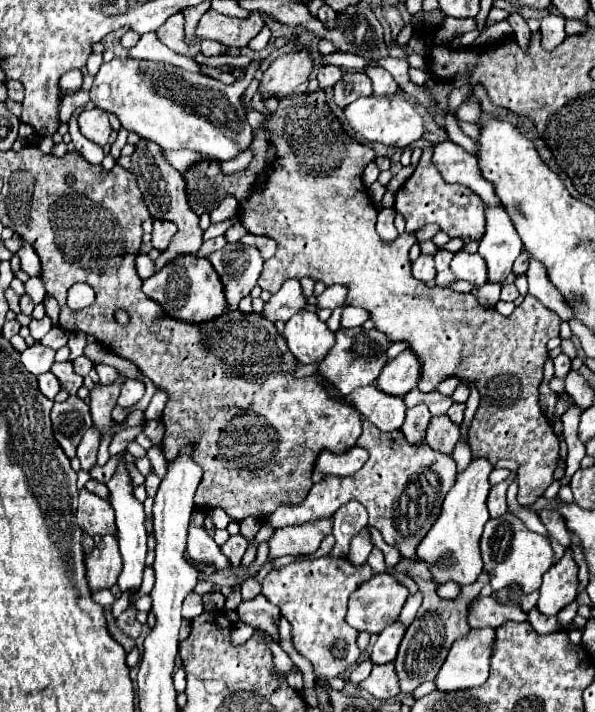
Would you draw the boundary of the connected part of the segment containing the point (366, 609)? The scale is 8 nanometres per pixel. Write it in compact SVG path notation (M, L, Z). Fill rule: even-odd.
M379 573L361 583L355 593L349 597L349 609L347 609L347 623L357 629L357 631L369 631L369 633L381 633L387 625L395 623L401 607L405 605L409 597L409 589L401 585L393 575L389 573Z

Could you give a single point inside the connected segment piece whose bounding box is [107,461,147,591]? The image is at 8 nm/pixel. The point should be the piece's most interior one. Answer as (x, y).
(131, 533)

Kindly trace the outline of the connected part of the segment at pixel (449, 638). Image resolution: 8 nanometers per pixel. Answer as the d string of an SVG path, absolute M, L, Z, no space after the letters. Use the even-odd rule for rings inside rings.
M417 579L415 583L419 585L419 591L423 593L423 603L417 611L415 621L405 631L403 641L399 645L399 651L397 651L397 659L395 659L395 671L397 671L399 685L401 685L403 693L411 693L423 681L433 681L437 671L441 669L451 645L457 639L465 637L471 629L467 625L467 601L463 597L441 599L431 581Z

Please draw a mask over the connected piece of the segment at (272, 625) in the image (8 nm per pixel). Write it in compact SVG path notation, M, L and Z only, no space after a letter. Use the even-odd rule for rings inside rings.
M257 595L251 601L241 601L241 605L237 607L239 619L251 627L263 629L267 631L275 641L279 641L279 633L277 633L277 621L279 621L279 607L273 605L271 601L267 601L267 597Z

